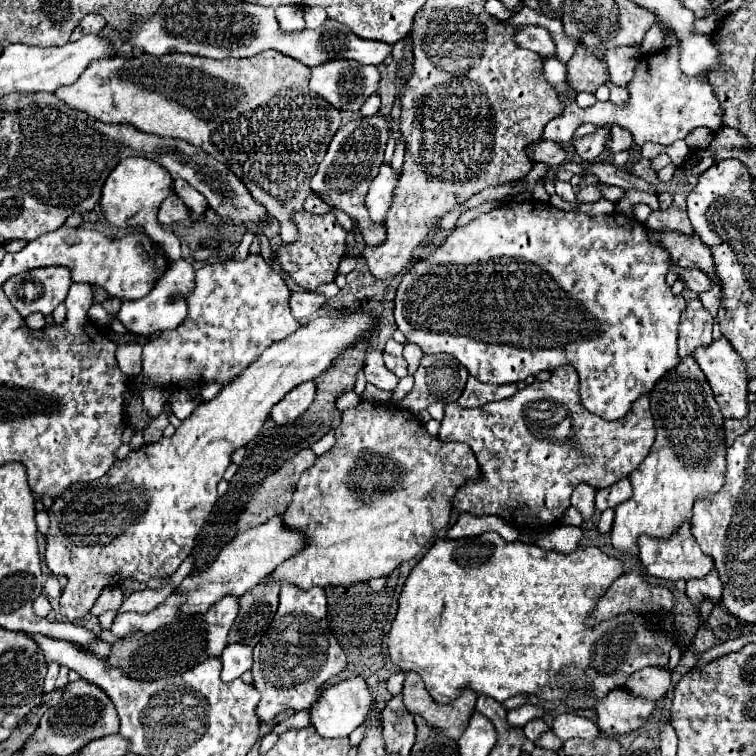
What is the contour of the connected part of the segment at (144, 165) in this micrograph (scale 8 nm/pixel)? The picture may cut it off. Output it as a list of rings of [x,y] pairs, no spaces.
[[[125,158],[121,164],[109,174],[103,184],[101,196],[101,210],[105,218],[117,228],[143,228],[143,232],[157,244],[163,246],[165,254],[171,262],[181,258],[181,244],[179,238],[171,230],[165,229],[157,221],[159,204],[173,192],[173,178],[171,174],[157,162],[147,158]]]

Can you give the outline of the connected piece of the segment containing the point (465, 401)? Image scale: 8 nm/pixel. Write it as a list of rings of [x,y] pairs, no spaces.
[[[469,376],[467,386],[461,394],[461,398],[457,400],[457,404],[461,408],[477,408],[495,400],[503,400],[513,396],[513,392],[517,390],[515,384],[507,384],[507,386],[495,386],[495,384],[483,384],[479,380],[475,380],[473,376]]]

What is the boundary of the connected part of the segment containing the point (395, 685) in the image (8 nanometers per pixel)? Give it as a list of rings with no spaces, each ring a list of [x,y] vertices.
[[[393,672],[387,680],[387,690],[395,696],[395,694],[401,694],[401,688],[403,688],[403,678],[405,678],[405,672]]]

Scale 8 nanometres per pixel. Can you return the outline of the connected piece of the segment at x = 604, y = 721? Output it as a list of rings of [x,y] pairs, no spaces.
[[[623,688],[609,692],[595,708],[601,736],[613,738],[615,734],[627,734],[647,722],[655,704],[647,700],[635,700]]]

